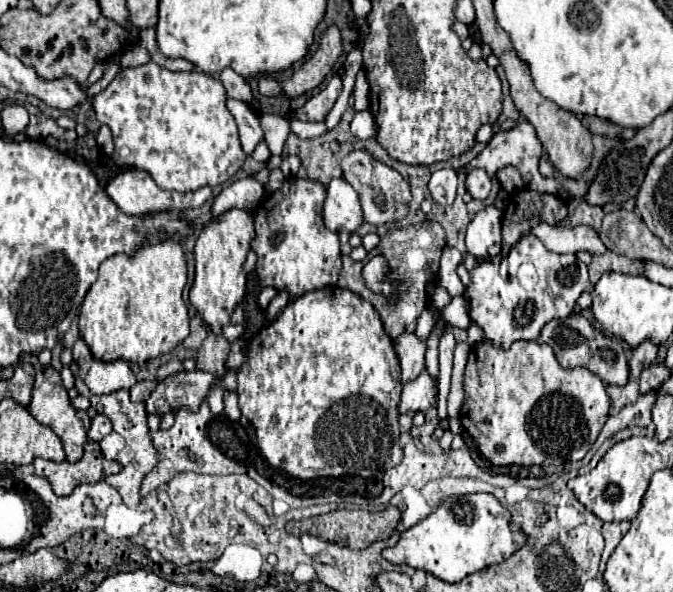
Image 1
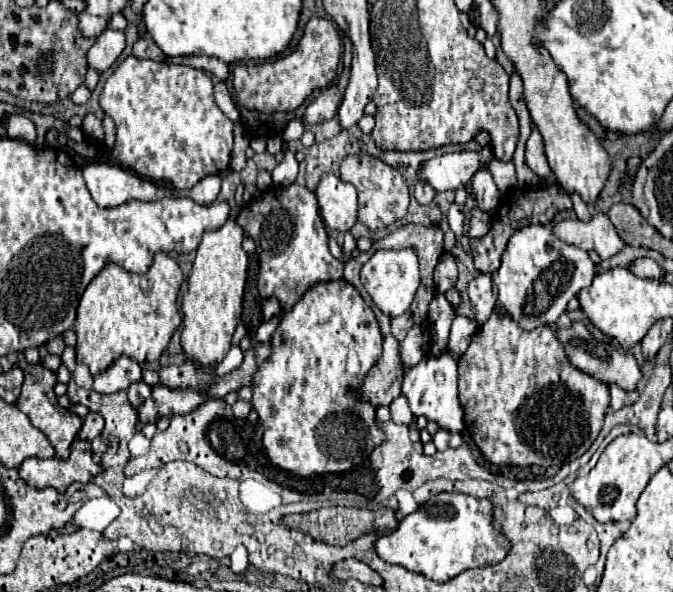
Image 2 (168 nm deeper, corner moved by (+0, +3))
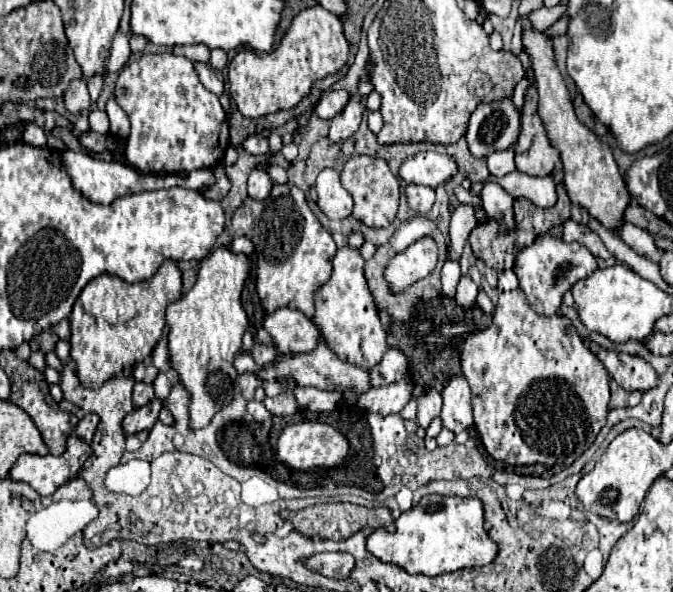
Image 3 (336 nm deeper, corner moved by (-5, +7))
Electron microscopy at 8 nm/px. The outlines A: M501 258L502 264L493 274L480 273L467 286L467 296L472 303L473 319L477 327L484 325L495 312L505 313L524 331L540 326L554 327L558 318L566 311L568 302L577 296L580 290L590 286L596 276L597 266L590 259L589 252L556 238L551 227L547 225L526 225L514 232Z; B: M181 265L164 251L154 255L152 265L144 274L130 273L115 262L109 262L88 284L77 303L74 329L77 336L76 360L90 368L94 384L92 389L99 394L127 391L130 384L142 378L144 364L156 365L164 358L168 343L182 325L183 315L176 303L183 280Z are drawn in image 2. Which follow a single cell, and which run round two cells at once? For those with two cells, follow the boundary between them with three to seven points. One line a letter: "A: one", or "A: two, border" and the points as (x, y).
A: two, border (491, 274), (494, 309), (496, 311)
B: two, border (142, 366), (131, 357), (123, 354), (93, 375)

